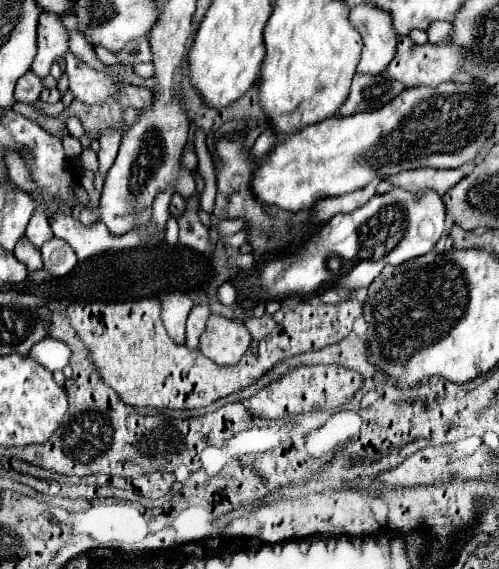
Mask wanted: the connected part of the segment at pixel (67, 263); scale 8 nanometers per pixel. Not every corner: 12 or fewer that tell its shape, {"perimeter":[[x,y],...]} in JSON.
{"perimeter":[[61,239],[41,247],[43,267],[51,277],[67,275],[75,251]]}

